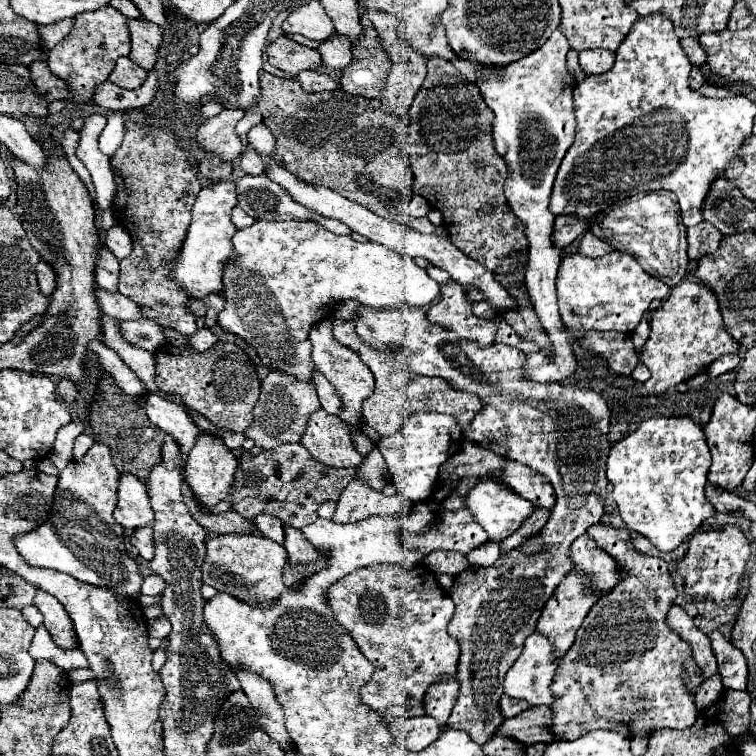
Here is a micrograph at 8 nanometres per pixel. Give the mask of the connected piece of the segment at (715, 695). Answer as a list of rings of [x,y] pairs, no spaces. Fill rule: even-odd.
[[[717,675],[715,679],[707,679],[705,683],[701,683],[695,689],[695,705],[699,711],[707,709],[711,703],[719,701],[719,695],[723,695],[723,685],[721,685],[721,677]]]

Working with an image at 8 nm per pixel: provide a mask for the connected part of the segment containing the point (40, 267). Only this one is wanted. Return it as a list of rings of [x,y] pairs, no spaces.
[[[39,261],[37,263],[37,279],[39,279],[39,289],[43,295],[51,295],[57,287],[57,275],[53,271],[53,267],[45,261]]]

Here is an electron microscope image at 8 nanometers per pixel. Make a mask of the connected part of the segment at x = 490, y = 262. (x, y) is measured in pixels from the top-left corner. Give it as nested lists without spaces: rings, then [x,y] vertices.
[[[439,57],[427,59],[427,79],[423,81],[423,87],[419,89],[411,105],[409,131],[405,139],[405,157],[409,159],[409,167],[415,175],[413,193],[425,197],[431,207],[443,213],[443,227],[459,249],[463,249],[471,259],[479,261],[487,269],[495,271],[495,267],[503,263],[509,253],[521,251],[523,245],[527,245],[527,237],[523,231],[523,223],[515,219],[503,195],[507,167],[503,159],[499,159],[499,155],[495,153],[491,121],[493,113],[489,111],[489,107],[485,107],[485,101],[475,83],[463,79],[463,75],[459,75],[459,71],[455,71],[449,61]]]

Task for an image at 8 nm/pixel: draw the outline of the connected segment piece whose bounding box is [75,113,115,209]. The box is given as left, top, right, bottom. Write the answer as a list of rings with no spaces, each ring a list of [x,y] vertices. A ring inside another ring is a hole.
[[[95,113],[89,115],[85,119],[85,125],[79,131],[79,143],[77,143],[77,157],[81,159],[81,163],[89,169],[93,183],[95,183],[95,191],[97,191],[97,205],[103,209],[111,209],[111,201],[115,197],[115,185],[113,185],[113,173],[111,173],[111,165],[109,165],[109,157],[101,153],[99,149],[99,135],[105,127],[105,117]]]

